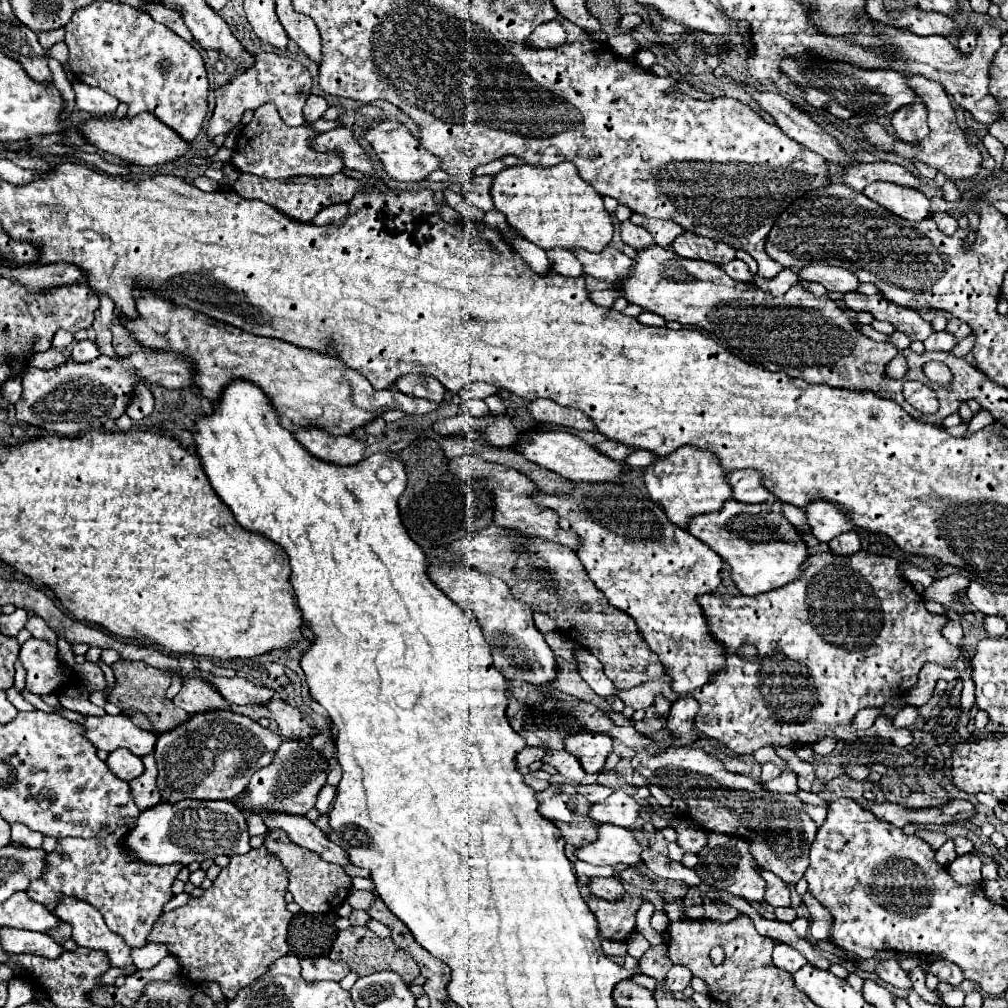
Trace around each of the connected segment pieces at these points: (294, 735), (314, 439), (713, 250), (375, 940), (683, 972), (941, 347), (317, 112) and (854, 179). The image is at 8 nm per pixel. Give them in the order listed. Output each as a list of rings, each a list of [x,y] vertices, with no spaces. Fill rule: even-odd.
[[[273,699],[265,705],[257,705],[257,707],[235,705],[235,711],[249,715],[253,721],[257,721],[261,717],[277,721],[279,735],[287,737],[287,739],[289,737],[291,739],[307,739],[307,737],[313,737],[317,733],[317,729],[305,721],[303,713],[297,707],[291,707],[289,703],[285,703],[281,699]]]
[[[303,427],[295,433],[295,439],[309,453],[329,463],[353,465],[365,457],[365,443],[347,435],[329,435],[329,431],[321,431],[321,427]]]
[[[681,233],[673,243],[671,249],[679,255],[679,257],[687,257],[687,259],[701,259],[701,261],[711,261],[715,265],[725,265],[729,261],[735,259],[735,249],[729,247],[723,241],[713,241],[713,239],[705,239],[693,233]]]
[[[349,927],[345,931],[339,931],[329,957],[337,961],[345,961],[351,967],[351,971],[355,971],[359,977],[371,975],[375,971],[389,971],[389,969],[399,973],[407,985],[413,985],[413,981],[419,977],[419,967],[409,953],[395,949],[391,939],[381,939],[367,927]]]
[[[675,965],[669,973],[667,973],[667,979],[665,979],[665,989],[671,991],[671,993],[677,993],[677,991],[683,991],[689,983],[691,983],[691,971],[687,967],[681,967],[681,965]]]
[[[939,331],[933,337],[925,339],[925,349],[927,351],[953,351],[953,347],[959,341],[953,339],[953,335],[949,335],[949,331]]]
[[[309,95],[307,103],[303,107],[303,115],[305,115],[307,121],[319,121],[327,109],[329,109],[329,103],[323,97]]]
[[[885,161],[857,163],[845,169],[845,183],[853,191],[863,191],[873,181],[889,181],[889,183],[911,187],[911,189],[919,189],[923,185],[919,177],[911,175],[903,165],[895,165],[895,163],[885,163]]]

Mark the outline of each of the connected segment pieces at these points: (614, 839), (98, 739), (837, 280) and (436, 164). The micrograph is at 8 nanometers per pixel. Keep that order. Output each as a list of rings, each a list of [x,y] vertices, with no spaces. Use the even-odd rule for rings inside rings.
[[[601,825],[597,841],[593,841],[587,847],[581,847],[577,851],[577,859],[587,861],[591,865],[615,865],[615,863],[635,865],[639,863],[639,853],[641,845],[633,837],[631,829]]]
[[[103,715],[103,717],[85,717],[79,721],[87,733],[85,737],[105,751],[115,751],[125,747],[135,755],[149,755],[157,743],[157,735],[135,725],[127,715]]]
[[[807,265],[799,271],[801,279],[807,281],[817,281],[825,285],[827,291],[839,291],[839,293],[849,293],[857,291],[861,287],[861,281],[847,269],[843,267],[829,267],[829,265]]]
[[[385,121],[385,123],[379,123],[379,125],[371,125],[367,135],[365,135],[365,139],[373,145],[377,157],[385,165],[387,175],[393,177],[393,179],[399,179],[399,181],[421,181],[431,171],[441,169],[441,161],[435,155],[431,155],[429,151],[425,151],[419,145],[419,141],[403,125],[397,125],[395,121]]]

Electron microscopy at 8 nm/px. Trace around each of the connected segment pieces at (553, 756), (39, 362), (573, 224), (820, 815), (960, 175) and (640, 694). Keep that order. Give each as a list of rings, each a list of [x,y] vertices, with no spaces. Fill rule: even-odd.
[[[563,749],[563,751],[547,751],[545,763],[553,765],[553,767],[555,767],[569,783],[573,783],[573,785],[581,783],[581,781],[587,777],[587,773],[585,773],[585,769],[581,767],[581,763],[577,763],[577,757],[569,755],[565,749]]]
[[[47,349],[47,351],[43,351],[43,353],[33,355],[29,365],[39,367],[39,369],[51,369],[51,367],[57,367],[57,365],[61,365],[61,363],[65,363],[65,361],[67,361],[67,359],[65,359],[65,355],[63,355],[61,351],[57,351],[57,349]]]
[[[561,163],[561,165],[553,165],[553,167],[535,167],[535,165],[515,165],[515,167],[507,167],[507,169],[503,169],[501,173],[495,175],[493,185],[491,185],[491,197],[493,197],[495,209],[499,209],[499,211],[507,217],[507,223],[509,223],[521,237],[525,237],[527,241],[535,243],[537,247],[541,247],[541,249],[545,249],[545,251],[559,247],[559,249],[585,249],[585,251],[591,251],[591,253],[599,253],[601,249],[607,247],[607,243],[609,243],[611,237],[613,237],[613,223],[611,223],[611,217],[609,217],[607,209],[603,207],[603,197],[601,197],[587,181],[583,181],[583,179],[579,177],[579,171],[577,171],[577,167],[575,167],[573,163]]]
[[[805,805],[805,811],[809,813],[818,828],[822,825],[827,815],[827,808],[823,806]]]
[[[909,77],[909,85],[917,91],[917,95],[921,95],[923,103],[927,105],[929,109],[929,129],[931,129],[931,135],[927,139],[923,139],[921,143],[909,144],[901,141],[900,139],[893,139],[879,123],[875,121],[869,121],[863,125],[863,133],[865,137],[875,145],[875,147],[881,147],[885,151],[895,151],[899,155],[903,155],[905,159],[909,161],[923,161],[931,167],[935,167],[937,171],[945,173],[949,179],[957,181],[957,179],[975,179],[977,173],[983,169],[983,155],[981,151],[969,141],[967,133],[961,131],[961,127],[957,125],[955,121],[955,111],[949,103],[949,95],[945,93],[945,89],[941,87],[941,83],[935,83],[935,81],[929,81],[925,77]]]
[[[661,677],[657,681],[649,681],[641,687],[635,687],[635,689],[629,689],[629,691],[617,691],[619,699],[627,705],[627,707],[633,707],[633,709],[647,709],[653,705],[653,697],[657,693],[663,693],[669,701],[673,701],[677,695],[671,691],[669,687],[669,679],[667,677]]]

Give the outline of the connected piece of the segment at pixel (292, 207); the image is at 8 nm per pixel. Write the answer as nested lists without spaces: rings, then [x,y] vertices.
[[[241,173],[239,179],[235,181],[233,189],[245,197],[245,199],[259,199],[263,203],[269,203],[273,207],[277,207],[279,211],[283,211],[285,215],[289,215],[291,219],[297,221],[311,221],[321,209],[335,205],[335,203],[349,203],[353,199],[353,195],[359,189],[359,181],[353,177],[347,177],[343,173],[331,175],[331,177],[291,177],[291,179],[261,179],[257,175],[251,173]]]

